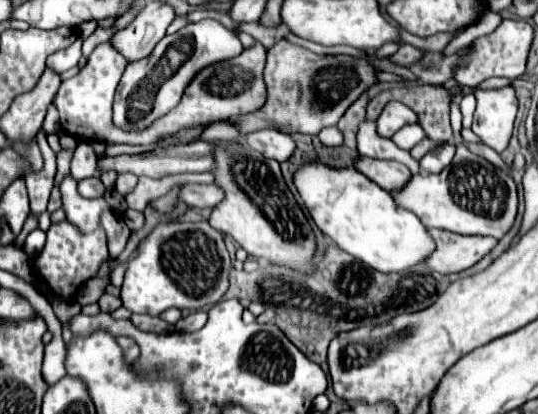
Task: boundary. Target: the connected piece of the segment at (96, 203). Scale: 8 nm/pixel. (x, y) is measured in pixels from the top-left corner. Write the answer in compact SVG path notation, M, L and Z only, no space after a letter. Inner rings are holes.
M69 175L61 183L61 201L63 201L63 211L67 215L67 221L75 225L79 233L95 231L101 225L101 213L113 211L103 197L83 199L77 193L77 187L73 185L73 179Z

